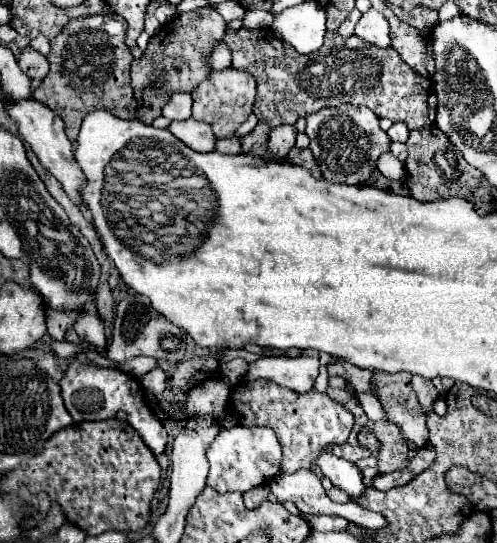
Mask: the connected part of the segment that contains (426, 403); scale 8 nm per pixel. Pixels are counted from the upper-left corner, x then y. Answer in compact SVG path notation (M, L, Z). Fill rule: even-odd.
M414 375L414 377L412 377L412 387L414 387L414 391L416 391L416 395L418 395L418 401L420 401L420 405L424 407L424 411L430 413L430 411L432 411L432 403L434 403L436 397L440 395L440 393L436 391L436 387L432 385L432 381L430 381L430 379L424 379L424 377L420 377L420 375Z

